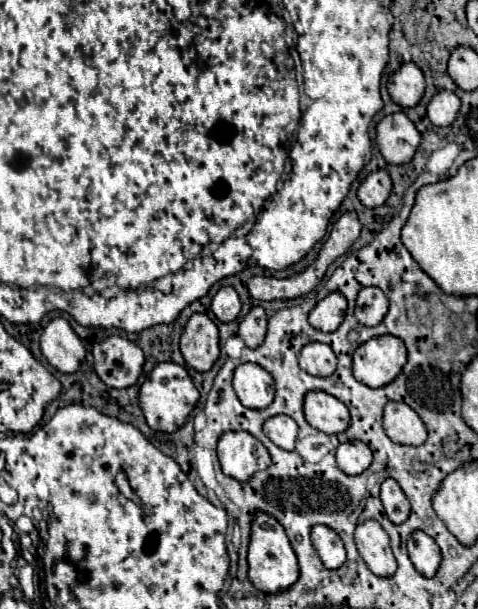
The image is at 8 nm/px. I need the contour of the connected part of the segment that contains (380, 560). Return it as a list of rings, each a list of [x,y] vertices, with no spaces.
[[[364,520],[354,530],[354,540],[366,566],[378,576],[392,576],[396,572],[396,558],[390,550],[390,540],[376,520]]]

